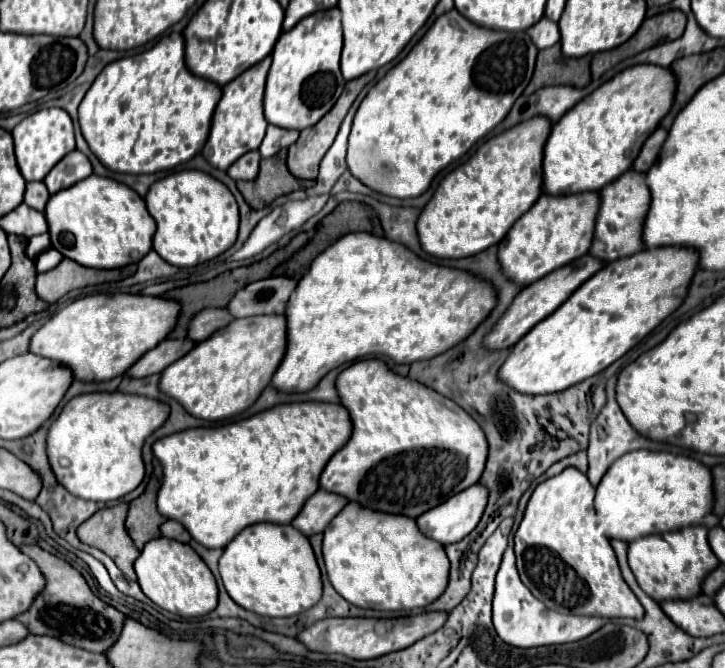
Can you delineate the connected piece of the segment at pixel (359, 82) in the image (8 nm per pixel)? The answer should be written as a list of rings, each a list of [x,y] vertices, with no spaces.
[[[369,72],[365,76],[359,76],[351,82],[347,82],[345,90],[343,90],[343,96],[339,96],[339,100],[335,102],[335,108],[331,108],[331,112],[327,112],[327,116],[323,116],[323,120],[319,120],[319,124],[307,128],[301,132],[299,140],[289,148],[289,154],[287,154],[287,166],[289,166],[289,172],[295,176],[295,178],[303,178],[303,180],[315,180],[317,178],[317,170],[319,170],[319,162],[323,160],[323,156],[327,154],[327,150],[331,148],[337,132],[339,132],[339,126],[347,114],[347,110],[351,108],[351,104],[355,102],[355,98],[359,96],[359,92],[375,78],[375,72]]]

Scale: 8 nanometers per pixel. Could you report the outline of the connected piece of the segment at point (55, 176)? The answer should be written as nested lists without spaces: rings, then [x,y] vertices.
[[[79,150],[71,152],[71,156],[65,156],[57,166],[55,166],[55,172],[51,172],[51,176],[47,176],[47,180],[43,180],[49,188],[51,194],[63,190],[63,188],[69,188],[77,182],[81,182],[83,178],[91,176],[93,170],[91,170],[91,162],[87,160],[85,154],[81,154]]]

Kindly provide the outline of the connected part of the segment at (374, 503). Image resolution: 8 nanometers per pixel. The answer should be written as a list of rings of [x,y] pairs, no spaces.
[[[377,358],[361,360],[345,368],[337,376],[337,392],[341,406],[345,406],[351,416],[353,434],[349,442],[327,462],[319,488],[345,496],[349,502],[357,502],[363,508],[417,518],[461,490],[477,484],[487,460],[487,440],[479,424],[455,406],[453,400],[439,396],[435,390],[415,380],[393,374]]]

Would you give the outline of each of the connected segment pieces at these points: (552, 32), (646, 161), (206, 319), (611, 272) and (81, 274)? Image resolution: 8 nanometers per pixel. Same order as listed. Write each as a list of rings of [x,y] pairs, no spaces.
[[[543,18],[543,20],[539,20],[539,24],[531,26],[531,28],[527,30],[527,34],[531,36],[533,44],[535,44],[539,50],[551,48],[551,46],[555,46],[555,44],[561,40],[561,36],[559,36],[559,26],[557,26],[555,22],[547,20],[547,18]]]
[[[657,128],[657,130],[645,140],[645,144],[643,144],[637,160],[633,162],[633,170],[635,170],[635,172],[647,172],[647,170],[653,166],[653,162],[657,160],[657,154],[659,154],[659,150],[661,150],[661,144],[665,142],[665,138],[667,138],[667,132],[665,132],[663,128]]]
[[[207,308],[207,310],[201,310],[199,314],[195,314],[195,318],[189,322],[187,336],[193,342],[203,342],[213,332],[227,326],[229,322],[231,322],[231,316],[227,316],[227,312],[223,312],[223,308]]]
[[[683,248],[637,252],[637,256],[607,264],[511,348],[497,378],[519,394],[543,396],[563,392],[603,372],[683,302],[693,274],[695,256]]]
[[[63,258],[61,264],[55,266],[51,272],[37,274],[37,294],[45,298],[45,302],[53,304],[73,288],[117,280],[115,272],[117,270],[83,268],[81,264],[75,264],[73,260]]]

